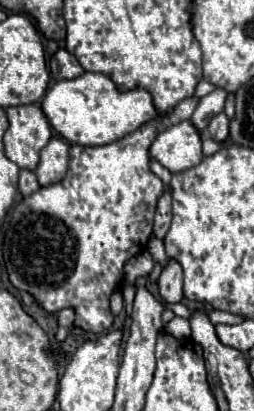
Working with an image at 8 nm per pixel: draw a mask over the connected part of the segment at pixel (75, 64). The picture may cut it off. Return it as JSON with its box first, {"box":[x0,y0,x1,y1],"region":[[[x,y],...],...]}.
{"box":[50,48,84,80],"region":[[[60,48],[52,58],[50,58],[50,70],[52,76],[56,80],[68,80],[68,78],[76,78],[84,72],[84,68],[80,66],[80,62],[76,60],[74,54],[70,54],[68,50]]]}

